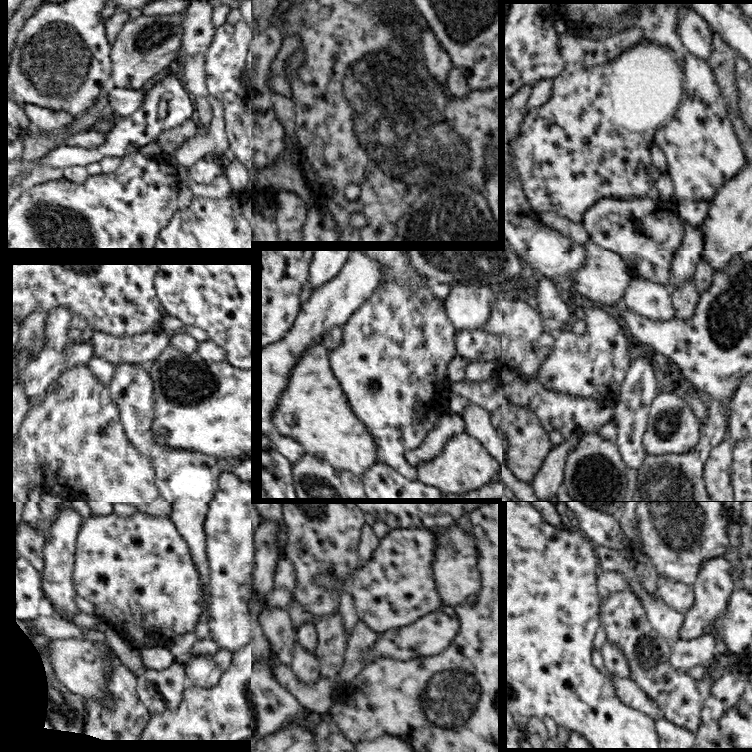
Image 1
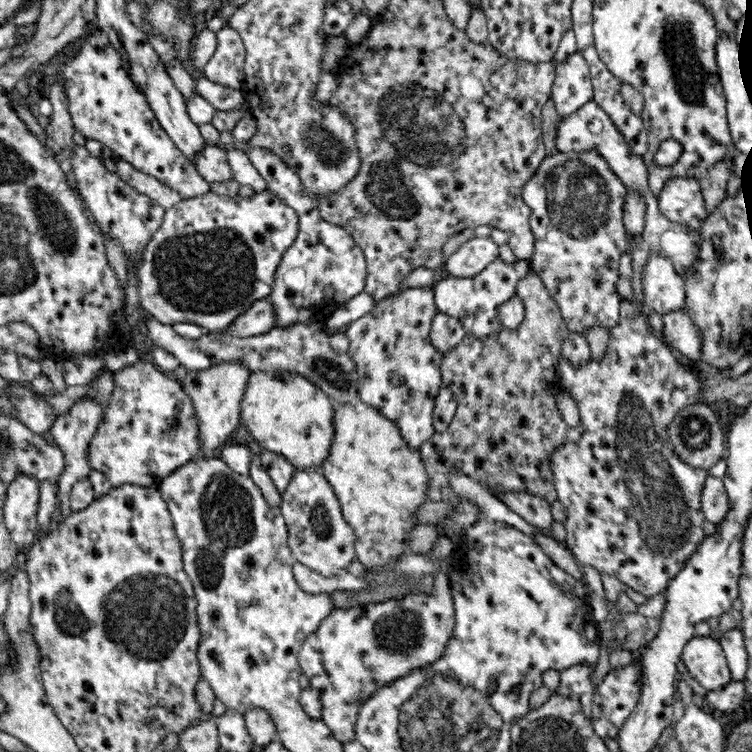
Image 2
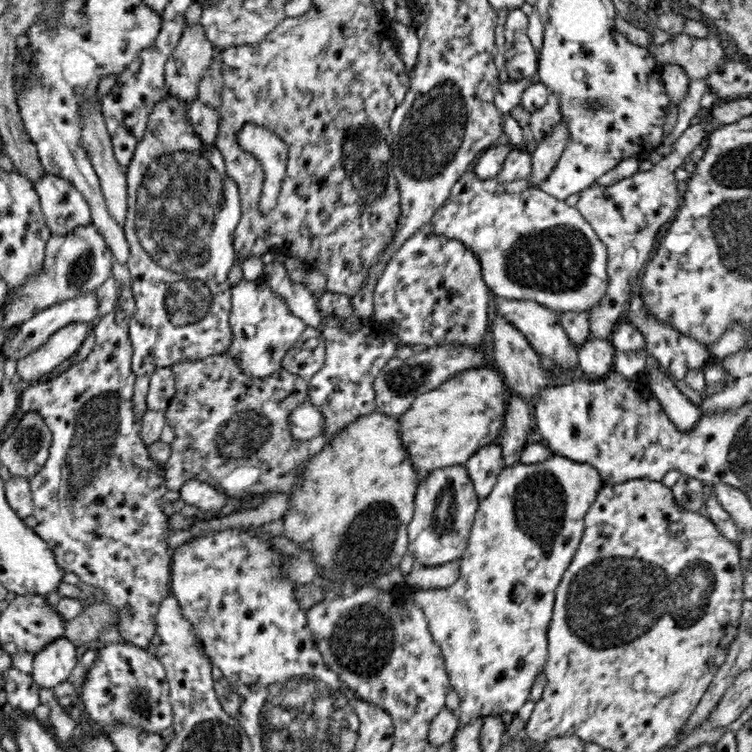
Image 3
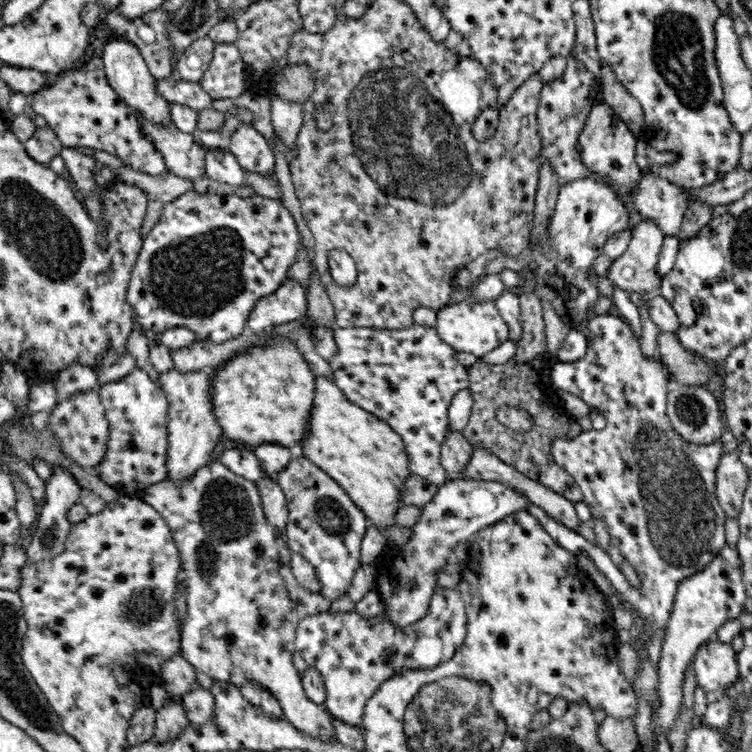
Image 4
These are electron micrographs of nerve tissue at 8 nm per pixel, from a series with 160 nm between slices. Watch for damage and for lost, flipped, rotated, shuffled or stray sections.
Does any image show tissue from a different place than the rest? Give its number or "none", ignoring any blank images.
none

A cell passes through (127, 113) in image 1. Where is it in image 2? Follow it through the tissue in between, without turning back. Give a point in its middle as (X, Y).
(223, 98)

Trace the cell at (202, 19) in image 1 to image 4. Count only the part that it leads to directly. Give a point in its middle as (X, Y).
(192, 67)

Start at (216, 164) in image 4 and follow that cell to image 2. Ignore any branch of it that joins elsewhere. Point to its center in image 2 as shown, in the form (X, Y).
(245, 174)

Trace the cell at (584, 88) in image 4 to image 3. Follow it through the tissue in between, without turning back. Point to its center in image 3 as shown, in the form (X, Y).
(185, 70)

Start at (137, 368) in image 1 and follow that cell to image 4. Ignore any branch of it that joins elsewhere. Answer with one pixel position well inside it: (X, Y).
(138, 457)

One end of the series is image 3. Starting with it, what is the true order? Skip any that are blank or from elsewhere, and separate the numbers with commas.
3, 2, 4, 1

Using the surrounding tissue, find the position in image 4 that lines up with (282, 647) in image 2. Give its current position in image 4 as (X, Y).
(288, 643)

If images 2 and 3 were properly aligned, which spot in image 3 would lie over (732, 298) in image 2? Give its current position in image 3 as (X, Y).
(25, 304)

